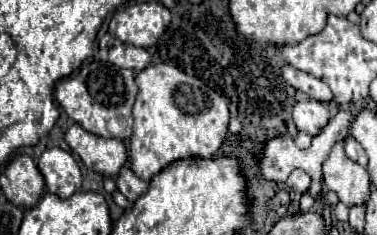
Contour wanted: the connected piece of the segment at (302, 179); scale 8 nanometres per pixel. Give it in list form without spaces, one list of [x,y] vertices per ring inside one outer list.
[[[296,169],[296,171],[292,171],[290,177],[286,179],[286,187],[288,187],[290,191],[302,195],[302,193],[306,193],[308,187],[310,187],[310,177],[308,177],[302,169]]]

